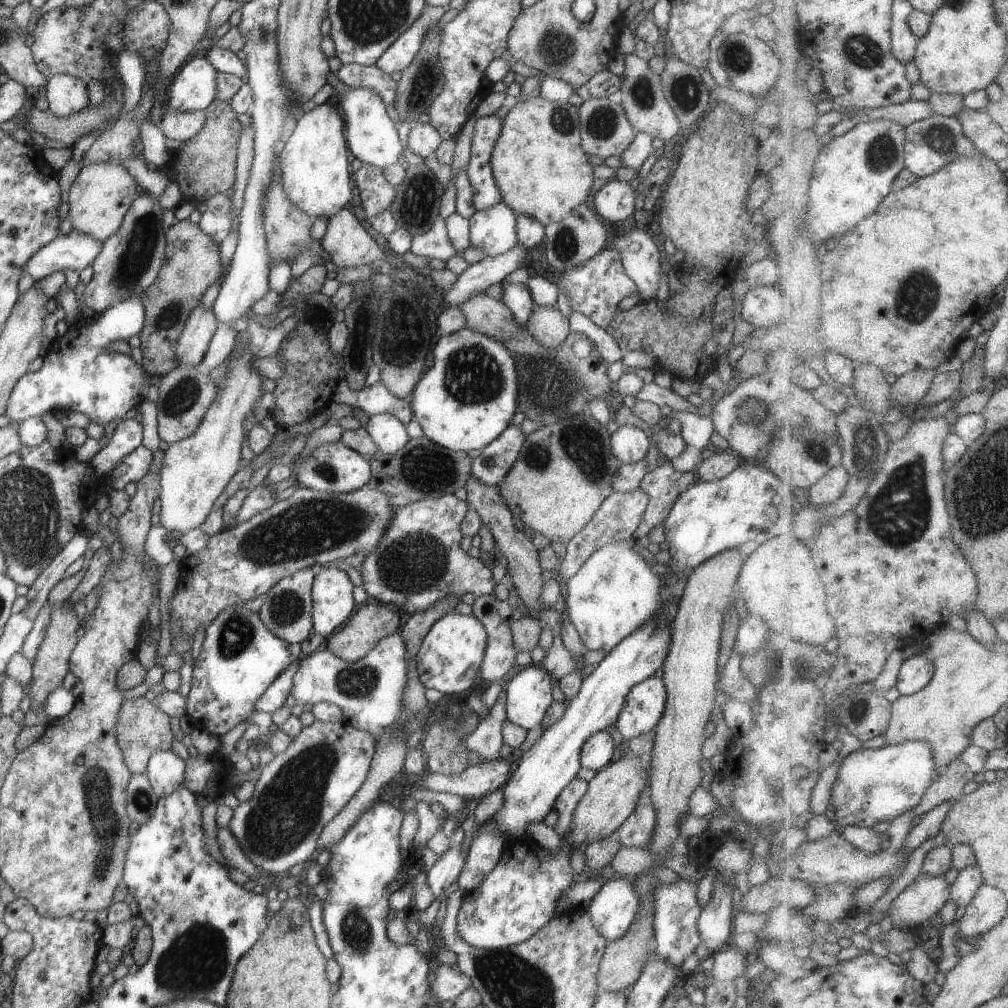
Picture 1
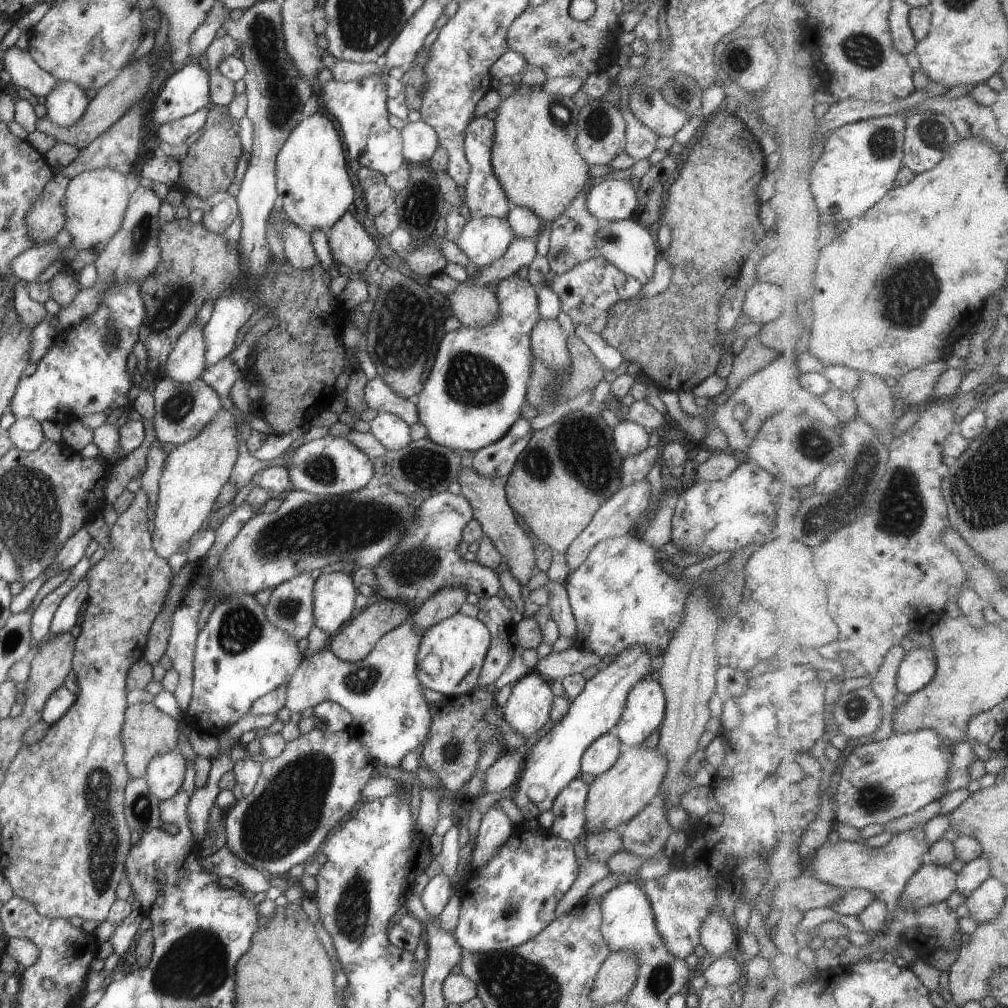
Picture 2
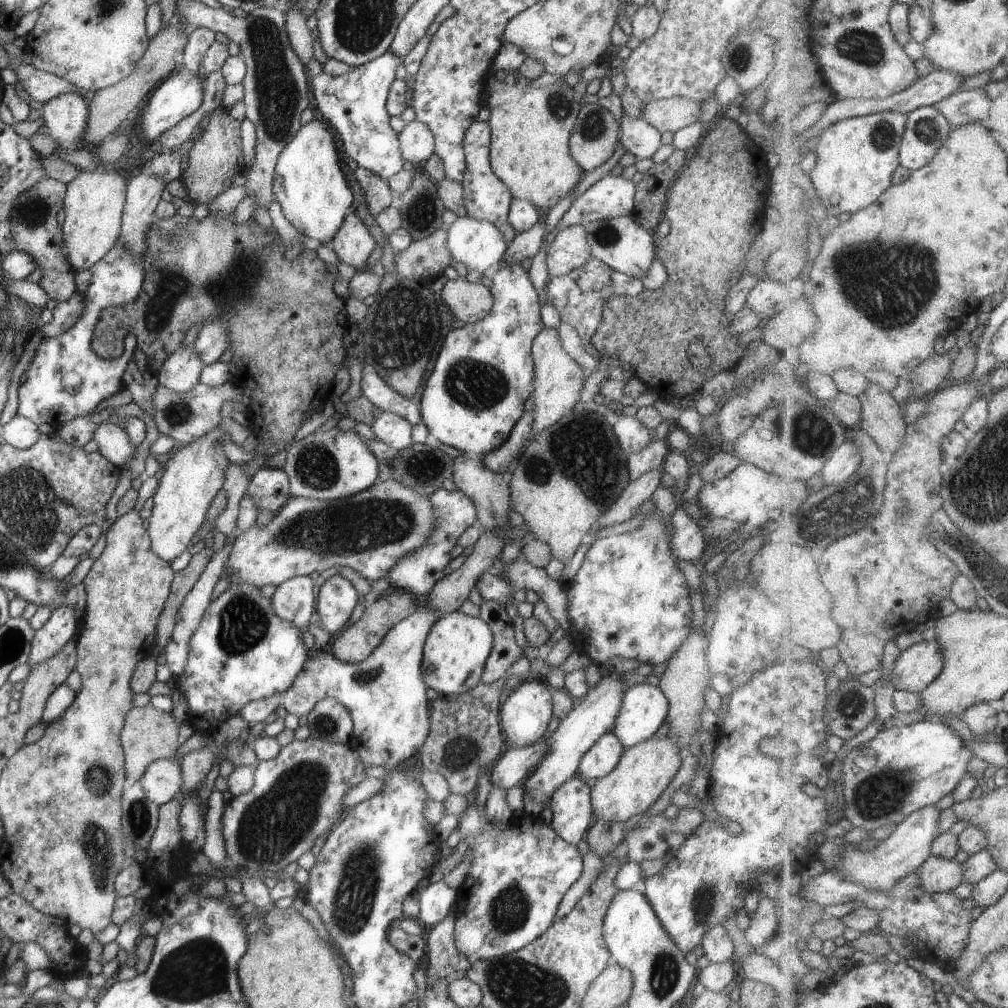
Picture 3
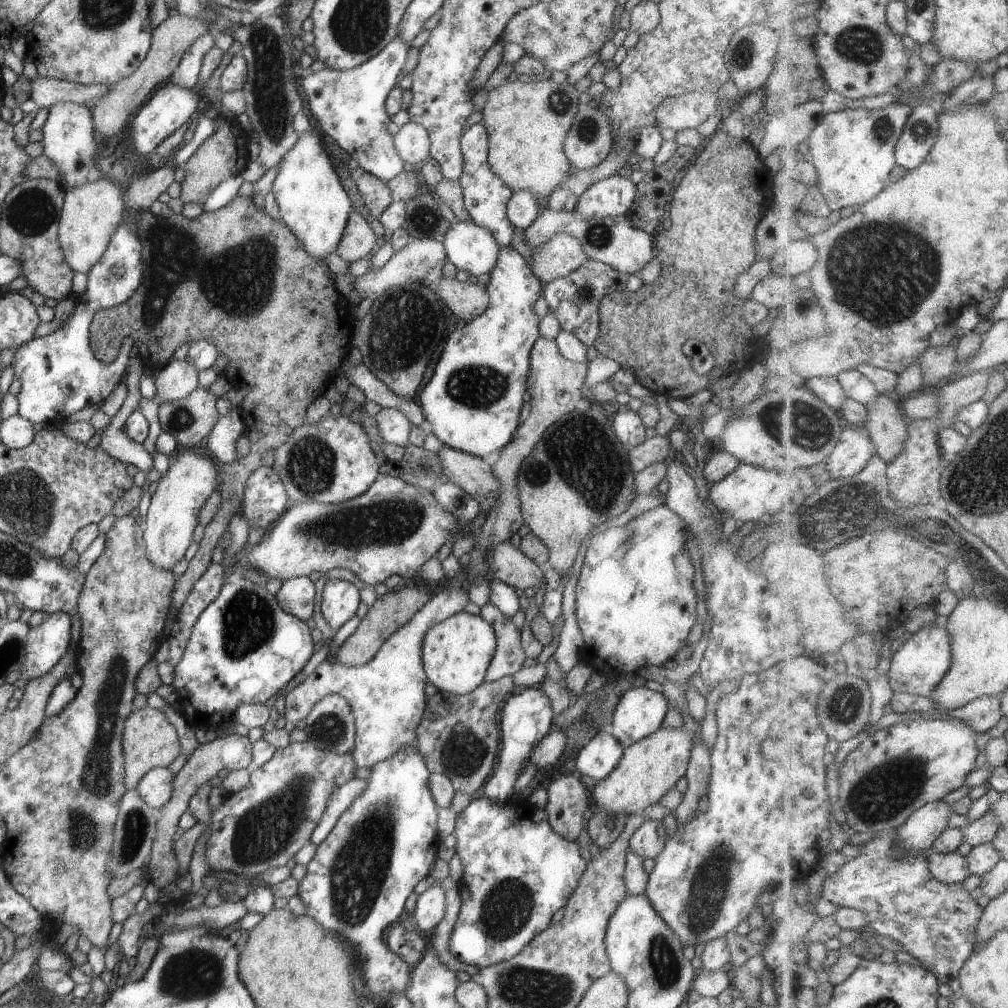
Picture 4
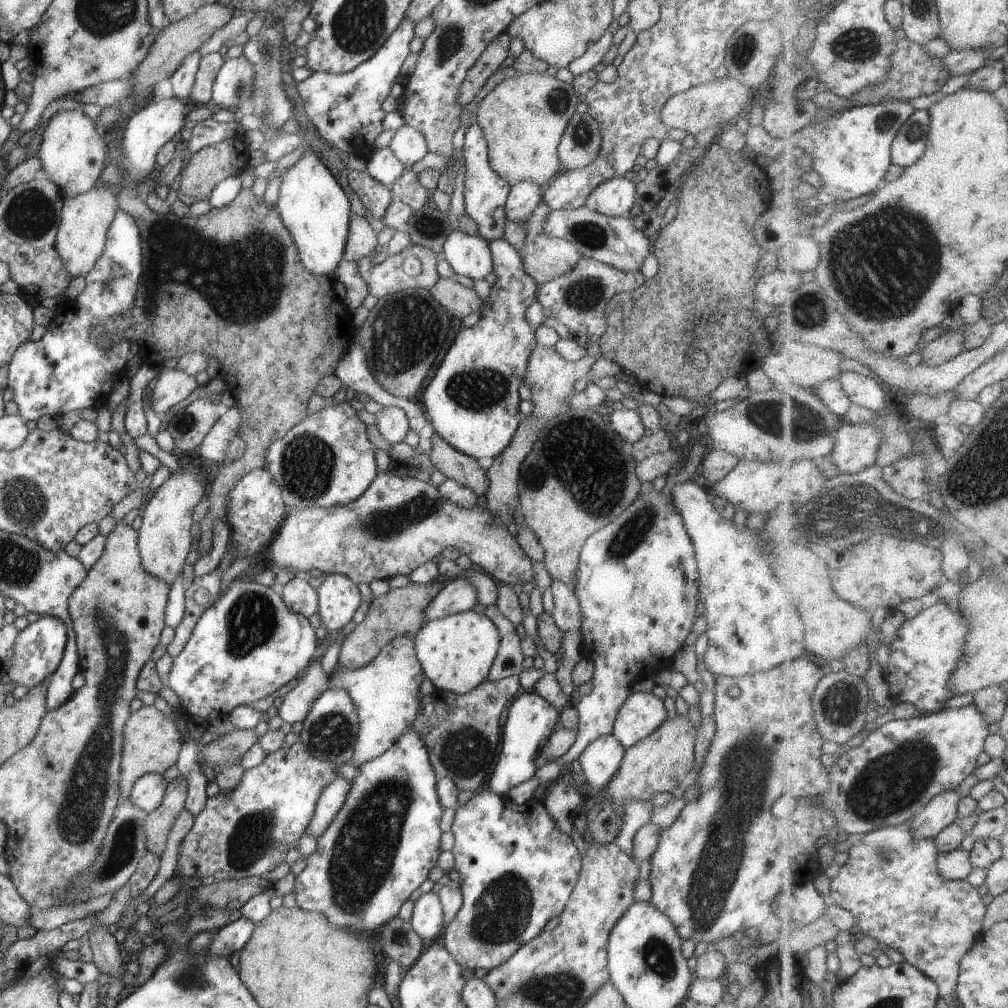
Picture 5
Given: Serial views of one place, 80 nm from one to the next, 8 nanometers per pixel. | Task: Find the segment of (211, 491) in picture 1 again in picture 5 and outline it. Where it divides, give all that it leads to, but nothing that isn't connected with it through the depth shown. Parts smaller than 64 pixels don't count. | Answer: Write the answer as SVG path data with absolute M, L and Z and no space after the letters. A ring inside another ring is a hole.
M196 459L192 466L169 473L167 480L155 492L148 494L136 522L141 570L165 582L167 586L171 586L173 580L182 573L185 558L192 550L191 514L202 507L208 484L202 469L202 463Z

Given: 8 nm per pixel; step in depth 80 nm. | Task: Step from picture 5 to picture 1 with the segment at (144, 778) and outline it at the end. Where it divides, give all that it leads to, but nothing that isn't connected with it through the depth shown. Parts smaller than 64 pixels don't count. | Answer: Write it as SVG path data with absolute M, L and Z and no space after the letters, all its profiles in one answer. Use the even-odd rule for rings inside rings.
M169 748L169 750L151 754L144 772L151 790L157 794L158 798L163 798L183 784L186 764Z

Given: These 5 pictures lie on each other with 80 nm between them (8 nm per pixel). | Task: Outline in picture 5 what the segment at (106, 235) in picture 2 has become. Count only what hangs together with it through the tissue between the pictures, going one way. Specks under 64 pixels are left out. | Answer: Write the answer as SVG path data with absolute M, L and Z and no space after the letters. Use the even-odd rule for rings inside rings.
M98 182L97 186L83 194L63 199L54 248L71 279L87 275L97 258L101 256L107 230L113 222L115 212L119 210L114 189Z

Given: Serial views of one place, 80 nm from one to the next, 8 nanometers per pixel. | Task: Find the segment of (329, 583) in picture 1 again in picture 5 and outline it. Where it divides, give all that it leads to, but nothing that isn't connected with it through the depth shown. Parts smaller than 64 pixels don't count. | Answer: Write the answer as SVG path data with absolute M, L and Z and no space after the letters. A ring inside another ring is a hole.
M329 573L316 589L319 618L327 632L339 632L359 606L359 588L340 573Z

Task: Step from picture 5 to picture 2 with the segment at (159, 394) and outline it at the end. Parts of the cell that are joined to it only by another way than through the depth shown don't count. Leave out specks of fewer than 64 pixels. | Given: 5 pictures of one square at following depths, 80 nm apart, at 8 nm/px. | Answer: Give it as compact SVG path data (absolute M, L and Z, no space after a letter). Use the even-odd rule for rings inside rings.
M191 324L179 336L175 347L166 357L161 376L179 384L189 384L204 372L204 351L201 326Z

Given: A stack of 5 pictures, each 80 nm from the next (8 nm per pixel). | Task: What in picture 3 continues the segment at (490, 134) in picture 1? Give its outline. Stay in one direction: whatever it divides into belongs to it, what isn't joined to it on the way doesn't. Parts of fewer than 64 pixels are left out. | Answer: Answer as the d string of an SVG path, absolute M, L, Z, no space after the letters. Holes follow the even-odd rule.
M474 121L463 134L462 150L464 154L465 173L460 183L463 194L462 202L466 211L466 217L495 224L497 230L503 234L503 238L505 238L505 242L508 245L516 236L514 229L509 224L509 220L507 220L508 207L512 199L509 190L490 170L488 160L489 140L489 126L487 126L487 122Z

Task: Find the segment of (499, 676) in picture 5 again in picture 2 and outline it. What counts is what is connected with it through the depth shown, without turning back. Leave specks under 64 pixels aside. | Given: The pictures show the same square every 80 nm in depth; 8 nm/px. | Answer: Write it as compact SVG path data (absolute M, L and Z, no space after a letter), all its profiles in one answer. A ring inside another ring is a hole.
M497 596L479 599L477 619L487 624L491 644L485 654L478 676L478 686L490 687L513 658L517 639L511 624L512 612Z

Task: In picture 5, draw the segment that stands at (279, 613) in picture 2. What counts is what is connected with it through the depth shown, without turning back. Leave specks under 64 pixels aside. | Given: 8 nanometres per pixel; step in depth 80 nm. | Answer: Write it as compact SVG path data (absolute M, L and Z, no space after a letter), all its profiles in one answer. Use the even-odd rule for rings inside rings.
M305 575L291 578L278 591L291 612L301 614L307 619L318 612L316 590L308 584Z

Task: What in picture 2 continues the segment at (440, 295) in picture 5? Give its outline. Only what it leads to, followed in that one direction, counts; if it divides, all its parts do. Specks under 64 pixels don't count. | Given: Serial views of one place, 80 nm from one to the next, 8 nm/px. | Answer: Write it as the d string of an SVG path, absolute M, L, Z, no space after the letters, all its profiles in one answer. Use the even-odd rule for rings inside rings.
M464 283L457 284L455 289L446 294L451 307L451 313L465 327L481 327L491 324L497 318L497 300L493 292L485 286L471 286Z

